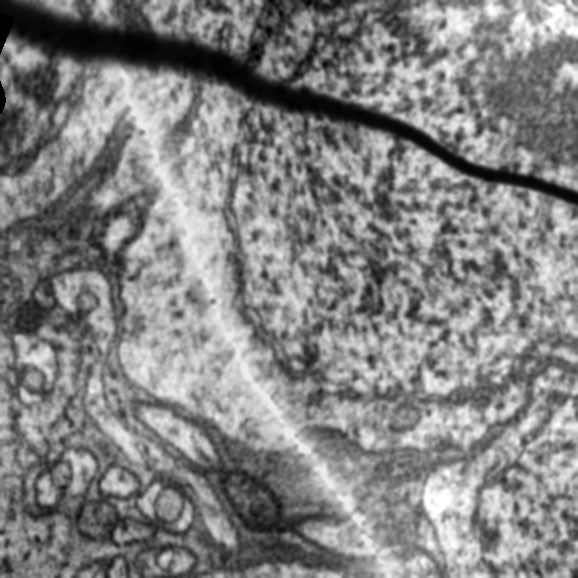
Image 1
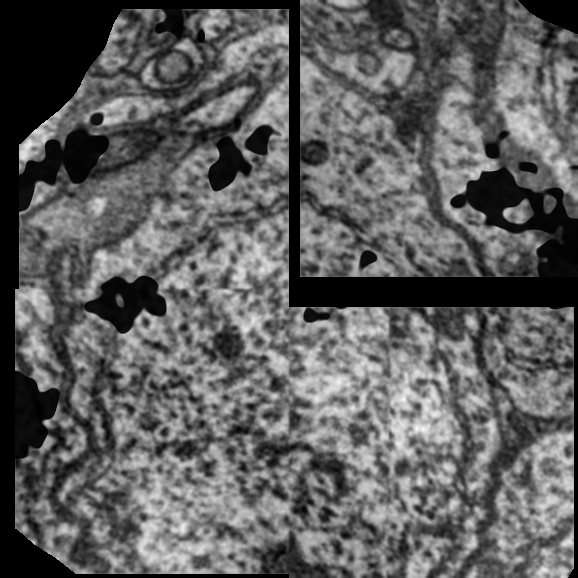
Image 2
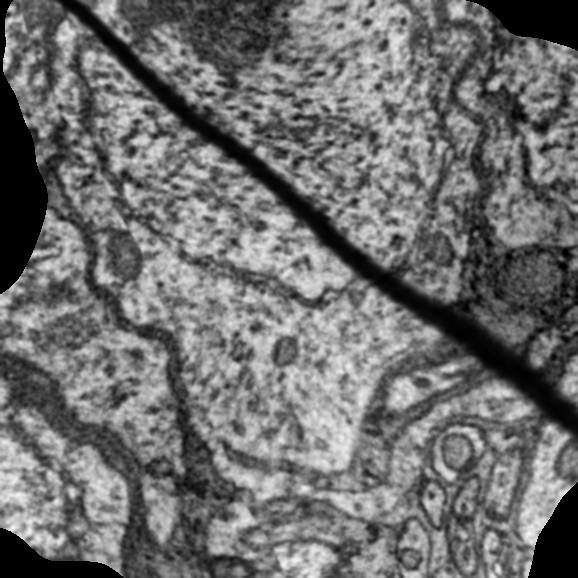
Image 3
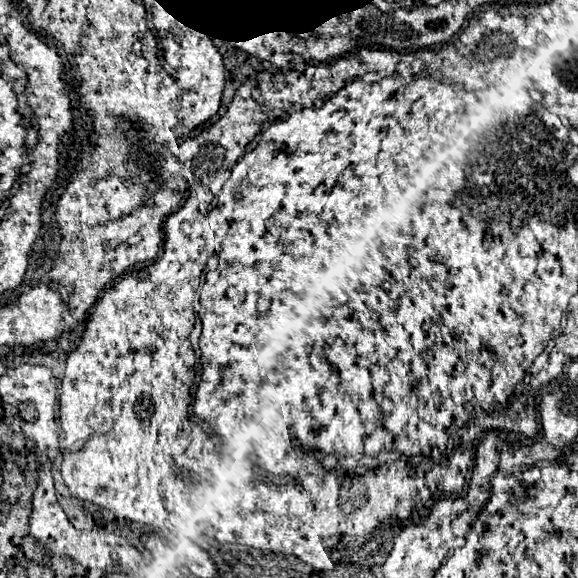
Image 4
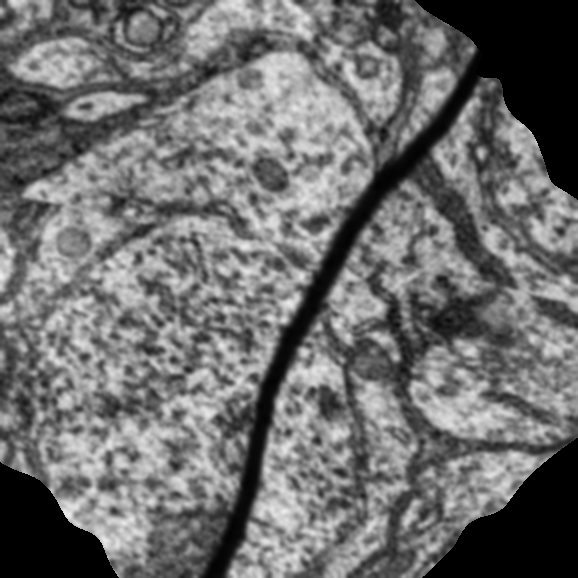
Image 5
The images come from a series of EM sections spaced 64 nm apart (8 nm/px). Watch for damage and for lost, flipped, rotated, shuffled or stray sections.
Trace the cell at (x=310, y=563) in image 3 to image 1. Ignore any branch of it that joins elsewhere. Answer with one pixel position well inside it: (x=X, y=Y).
(x=33, y=352)

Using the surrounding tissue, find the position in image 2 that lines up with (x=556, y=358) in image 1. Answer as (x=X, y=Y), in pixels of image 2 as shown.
(x=86, y=455)

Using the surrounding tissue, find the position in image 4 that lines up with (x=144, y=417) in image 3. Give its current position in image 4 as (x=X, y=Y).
(x=92, y=266)

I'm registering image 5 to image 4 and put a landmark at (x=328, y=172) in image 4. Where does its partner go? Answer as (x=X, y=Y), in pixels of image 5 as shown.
(x=284, y=431)

